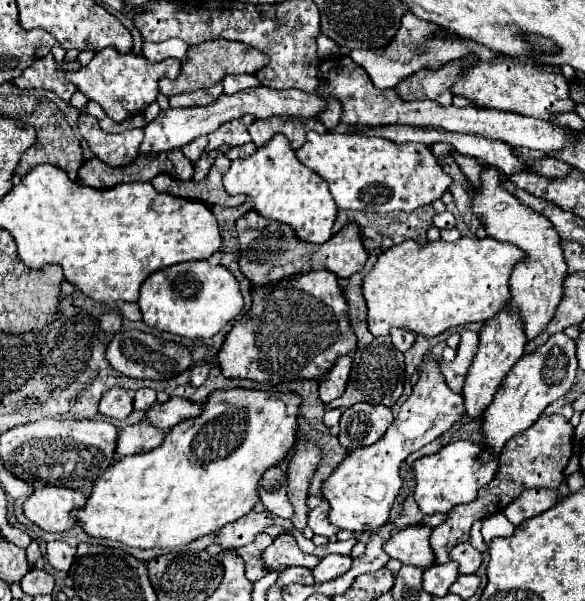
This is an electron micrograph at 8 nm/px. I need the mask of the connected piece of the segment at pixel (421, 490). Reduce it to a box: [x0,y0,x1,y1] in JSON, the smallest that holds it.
[413,440,497,516]

